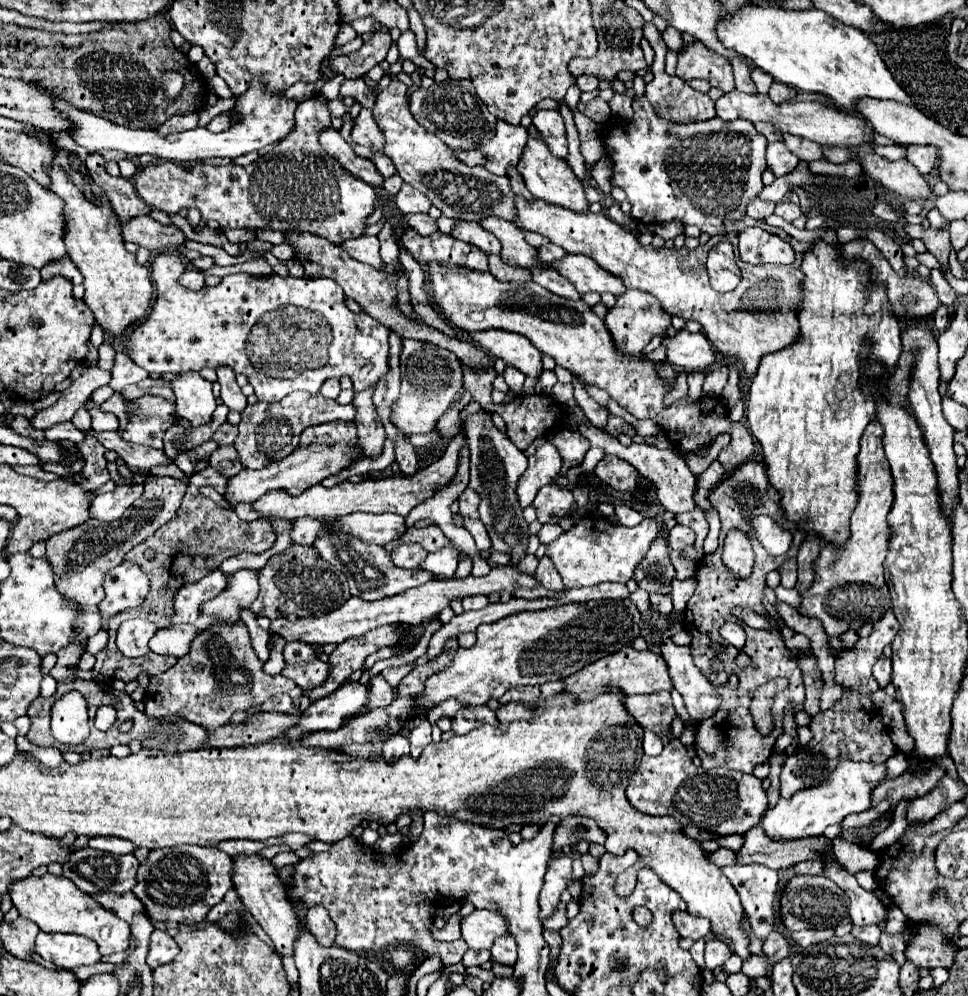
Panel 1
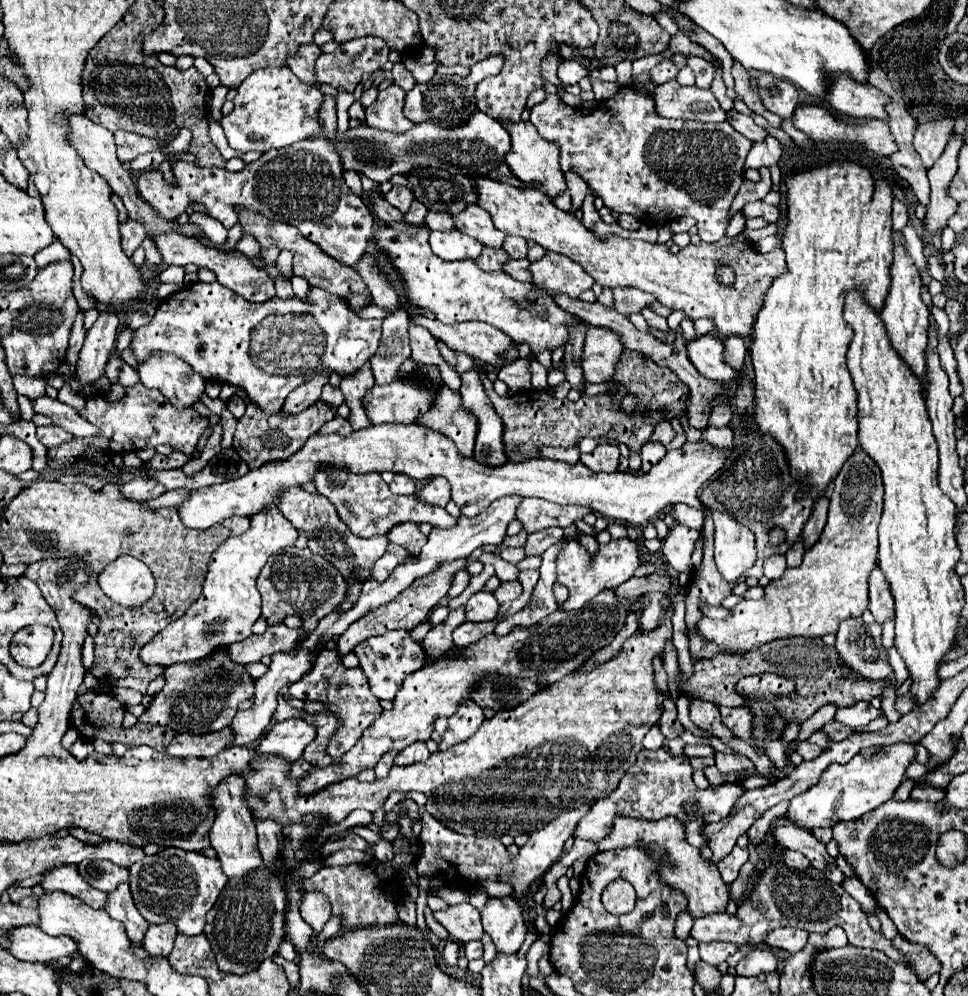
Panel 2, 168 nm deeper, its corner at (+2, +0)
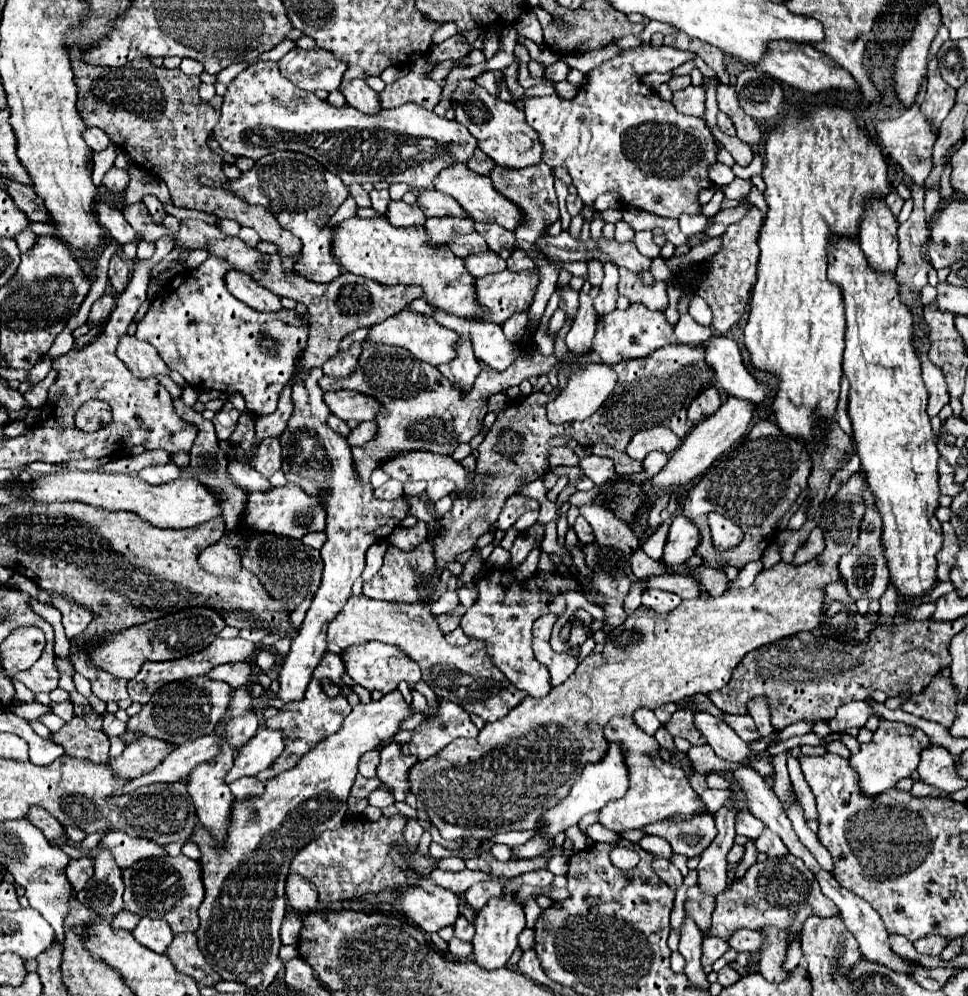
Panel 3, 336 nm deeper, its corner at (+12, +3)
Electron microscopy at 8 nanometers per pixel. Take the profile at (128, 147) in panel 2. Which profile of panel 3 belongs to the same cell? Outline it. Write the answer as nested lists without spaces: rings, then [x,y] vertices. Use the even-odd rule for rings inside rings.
[[[86,127],[84,129],[84,141],[88,141],[90,149],[96,151],[96,153],[102,151],[102,149],[106,149],[108,143],[110,143],[108,135],[102,129],[96,129],[96,127]]]

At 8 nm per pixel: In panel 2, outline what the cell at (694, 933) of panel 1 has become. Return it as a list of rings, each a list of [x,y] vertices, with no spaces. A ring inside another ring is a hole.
[[[778,862],[776,866],[768,866],[758,884],[754,886],[754,892],[744,898],[738,906],[738,912],[734,916],[728,916],[726,912],[720,914],[710,914],[702,918],[694,918],[692,926],[692,938],[698,942],[716,942],[716,940],[726,940],[734,944],[762,944],[772,928],[780,926],[792,926],[792,928],[802,928],[808,932],[826,932],[832,926],[842,926],[848,934],[848,942],[860,948],[876,948],[886,952],[892,960],[902,962],[902,956],[898,950],[892,948],[890,940],[884,936],[876,934],[868,920],[866,914],[862,912],[860,904],[842,888],[832,884],[822,872],[816,868],[808,870],[794,870],[788,868],[786,864]],[[828,910],[840,910],[840,916],[826,916]]]

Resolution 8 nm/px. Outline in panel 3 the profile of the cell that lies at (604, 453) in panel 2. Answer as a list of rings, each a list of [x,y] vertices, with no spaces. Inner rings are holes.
[[[560,447],[560,449],[552,449],[552,453],[548,453],[548,463],[550,463],[550,469],[554,469],[558,465],[578,465],[578,457],[570,447]]]

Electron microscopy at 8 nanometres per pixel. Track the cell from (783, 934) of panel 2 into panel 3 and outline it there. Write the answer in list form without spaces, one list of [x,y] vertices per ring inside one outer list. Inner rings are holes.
[[[738,929],[736,933],[732,933],[732,937],[728,939],[728,945],[736,951],[752,951],[756,953],[762,945],[764,937],[760,931],[750,931],[750,929]]]

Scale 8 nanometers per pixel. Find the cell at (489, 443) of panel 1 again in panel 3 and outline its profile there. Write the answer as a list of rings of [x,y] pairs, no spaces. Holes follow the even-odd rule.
[[[460,335],[460,345],[456,345],[456,357],[444,365],[438,365],[438,371],[446,379],[460,383],[466,391],[472,387],[472,383],[476,381],[476,377],[482,369],[480,369],[478,359],[474,357],[468,335]]]

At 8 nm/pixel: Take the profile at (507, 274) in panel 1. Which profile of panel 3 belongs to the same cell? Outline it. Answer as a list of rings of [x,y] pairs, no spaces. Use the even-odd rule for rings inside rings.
[[[476,231],[464,235],[464,237],[456,237],[456,241],[452,241],[452,245],[448,245],[452,249],[452,253],[456,253],[458,257],[466,257],[470,253],[480,253],[486,251],[488,245],[482,239],[482,235],[478,235]]]

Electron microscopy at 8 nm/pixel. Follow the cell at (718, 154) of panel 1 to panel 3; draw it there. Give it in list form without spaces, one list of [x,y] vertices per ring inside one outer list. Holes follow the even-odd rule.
[[[640,43],[638,47],[632,47],[632,49],[622,49],[620,55],[616,55],[614,59],[608,59],[604,61],[602,65],[594,67],[590,73],[588,73],[588,81],[580,87],[580,91],[576,93],[574,99],[566,101],[566,99],[560,99],[558,95],[552,95],[552,97],[524,97],[524,113],[526,113],[526,121],[528,125],[538,133],[540,137],[540,143],[542,143],[542,161],[548,165],[548,167],[568,167],[572,179],[574,179],[574,187],[578,189],[578,195],[582,197],[582,201],[586,205],[592,205],[594,199],[606,191],[616,191],[624,203],[628,207],[634,207],[634,209],[642,209],[642,211],[648,211],[648,213],[654,213],[658,217],[672,217],[672,219],[678,219],[682,213],[688,213],[688,215],[698,215],[700,213],[700,203],[698,203],[698,191],[710,187],[710,177],[708,177],[708,169],[710,165],[716,161],[716,151],[722,147],[710,133],[710,129],[706,127],[706,123],[700,119],[700,117],[688,117],[688,115],[682,115],[682,113],[676,113],[674,105],[672,103],[666,103],[662,101],[656,91],[652,91],[650,87],[646,87],[642,83],[642,75],[652,72],[666,73],[684,65],[686,61],[694,59],[696,55],[692,51],[680,51],[676,47],[652,47],[652,45],[646,45],[646,43]]]

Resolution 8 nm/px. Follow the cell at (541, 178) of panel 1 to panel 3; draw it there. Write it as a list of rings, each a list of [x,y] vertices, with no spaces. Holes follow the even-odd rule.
[[[472,79],[458,81],[450,101],[456,111],[456,121],[462,123],[476,137],[478,147],[498,165],[508,169],[524,169],[528,165],[540,163],[542,143],[538,141],[536,131],[532,131],[526,123],[524,113],[516,109],[514,103],[506,103],[498,97],[488,95],[488,91],[480,89],[480,85],[476,85],[476,81]]]

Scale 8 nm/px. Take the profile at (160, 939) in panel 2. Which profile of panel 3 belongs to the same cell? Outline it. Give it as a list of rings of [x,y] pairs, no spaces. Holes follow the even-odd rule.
[[[140,919],[138,927],[132,931],[134,939],[138,943],[142,943],[144,947],[152,949],[154,953],[164,953],[166,947],[172,943],[172,931],[170,931],[170,925],[162,919]]]

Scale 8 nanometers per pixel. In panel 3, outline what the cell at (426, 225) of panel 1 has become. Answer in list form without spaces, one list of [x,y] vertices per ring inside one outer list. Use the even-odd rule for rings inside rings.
[[[350,185],[348,189],[350,189],[350,195],[352,195],[352,199],[356,201],[358,207],[368,207],[368,205],[370,205],[370,197],[368,197],[368,193],[362,189],[362,185]]]

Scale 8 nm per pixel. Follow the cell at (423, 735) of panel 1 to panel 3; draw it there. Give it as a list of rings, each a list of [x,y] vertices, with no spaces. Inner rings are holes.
[[[392,743],[380,751],[380,765],[376,769],[376,777],[388,791],[394,795],[396,801],[404,801],[406,793],[410,791],[408,785],[408,771],[418,759],[412,755],[402,755],[400,745]]]

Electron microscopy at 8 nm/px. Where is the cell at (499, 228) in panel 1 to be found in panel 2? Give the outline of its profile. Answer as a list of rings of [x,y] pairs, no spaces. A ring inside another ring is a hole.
[[[472,204],[464,212],[454,216],[454,220],[456,220],[456,226],[460,228],[460,232],[476,238],[478,242],[482,242],[488,248],[502,248],[506,234],[502,234],[498,228],[494,228],[490,214],[484,208]]]

